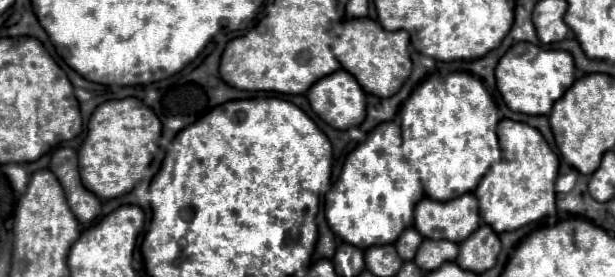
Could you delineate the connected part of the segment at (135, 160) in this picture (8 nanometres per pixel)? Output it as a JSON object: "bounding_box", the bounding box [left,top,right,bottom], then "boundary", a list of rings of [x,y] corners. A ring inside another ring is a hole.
{"bounding_box":[79,98,161,198],"boundary":[[[137,98],[111,100],[93,112],[87,138],[79,150],[79,172],[83,178],[83,186],[91,190],[97,198],[117,198],[133,190],[133,186],[143,178],[143,172],[153,160],[153,150],[157,152],[161,138],[161,122]]]}

